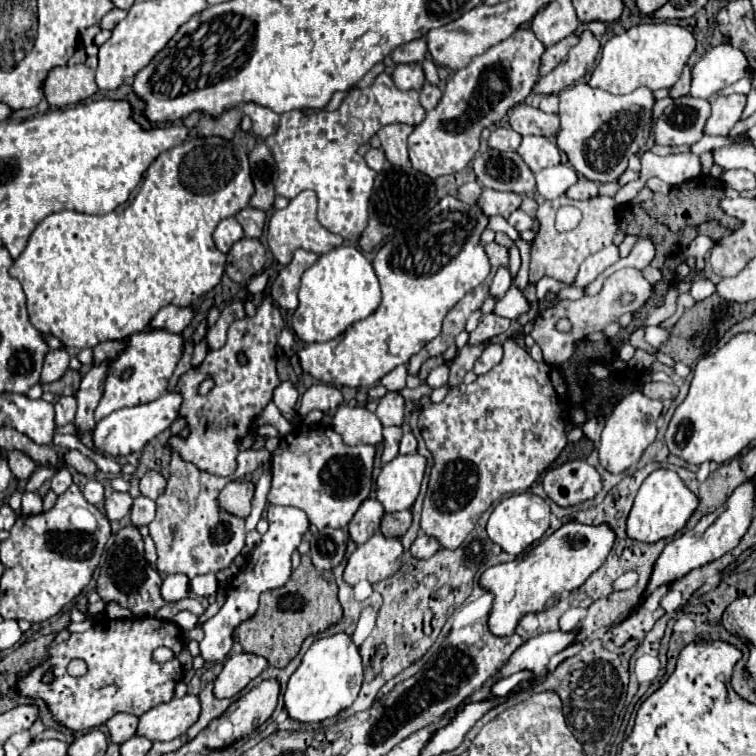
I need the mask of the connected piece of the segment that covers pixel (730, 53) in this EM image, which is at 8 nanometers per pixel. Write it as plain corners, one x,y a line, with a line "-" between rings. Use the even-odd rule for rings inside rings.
723,42
711,48
695,66
693,66
693,98
711,98
725,86
749,76
749,64
743,52
735,46

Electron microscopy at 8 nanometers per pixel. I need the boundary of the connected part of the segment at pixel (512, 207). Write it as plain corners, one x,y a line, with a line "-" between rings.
485,188
479,198
479,206
483,208
483,212
487,212
487,216
497,216
497,214
509,216
521,206
521,194
497,192
497,190

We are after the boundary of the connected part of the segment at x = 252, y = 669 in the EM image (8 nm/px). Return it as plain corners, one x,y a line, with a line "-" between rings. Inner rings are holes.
235,654
231,656
221,674
215,680
215,696
217,698
231,698
239,694
255,676
259,676
267,668
267,660
257,654

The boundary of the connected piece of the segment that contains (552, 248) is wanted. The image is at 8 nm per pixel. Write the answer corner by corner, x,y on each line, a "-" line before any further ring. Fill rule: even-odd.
559,196
555,200
545,200
539,210
537,210
537,220
539,220
539,232
537,238
533,240
533,248
531,248
531,270
529,270
529,282
535,284
541,276
551,276
555,280
561,280
565,284
573,284
575,276
579,272
581,262
599,252
601,248
605,248
607,244
613,242
613,236
619,228
617,224
617,202
609,196
597,196
591,200
571,200
569,196
-
563,204
573,204
583,212
583,220
579,222
579,226
571,232
557,232
555,230
555,212
559,210
559,206

